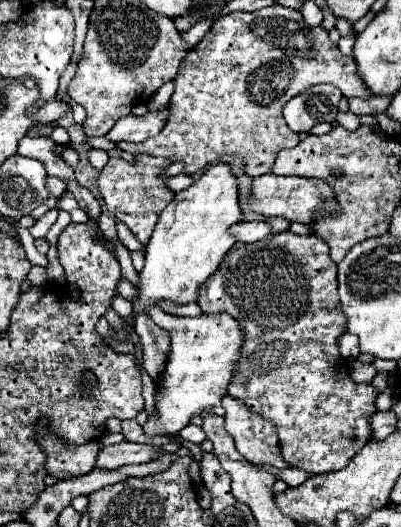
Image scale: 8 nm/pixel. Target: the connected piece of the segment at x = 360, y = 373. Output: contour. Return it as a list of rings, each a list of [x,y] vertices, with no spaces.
[[[355,360],[351,366],[351,378],[357,384],[369,384],[375,374],[377,374],[377,370],[373,368],[373,364],[361,364]]]

